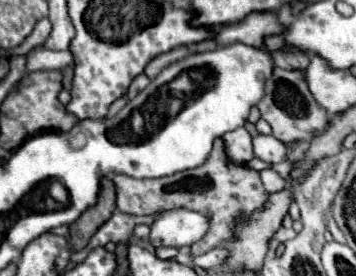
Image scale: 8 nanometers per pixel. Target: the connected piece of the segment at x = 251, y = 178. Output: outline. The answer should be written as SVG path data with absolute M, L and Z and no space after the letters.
M217 138L213 144L213 152L209 154L209 160L205 164L177 172L173 176L165 178L133 178L133 176L121 176L117 172L111 174L111 180L117 186L117 208L129 214L157 214L163 210L173 208L187 208L195 212L211 212L215 220L213 228L213 246L223 244L233 230L235 220L245 210L247 214L261 208L267 200L267 192L263 184L259 184L259 174L247 166L239 166L227 160L223 150L223 140Z

